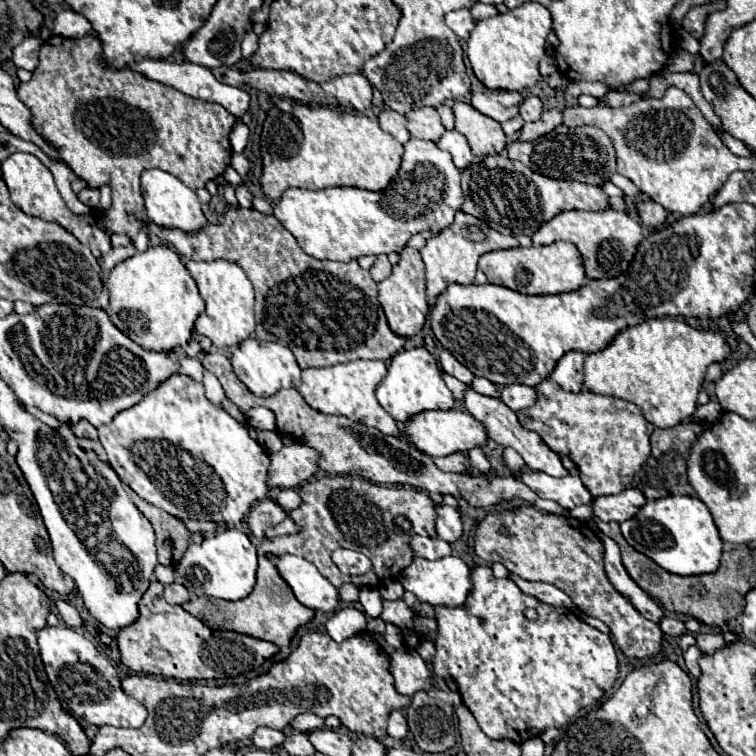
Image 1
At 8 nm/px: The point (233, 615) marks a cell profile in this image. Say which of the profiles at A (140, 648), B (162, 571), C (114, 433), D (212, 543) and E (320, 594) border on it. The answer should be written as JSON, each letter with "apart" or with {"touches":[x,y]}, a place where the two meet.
{"A":{"touches":[228,630]},"B":"apart","C":"apart","D":{"touches":[232,600]},"E":{"touches":[291,589]}}

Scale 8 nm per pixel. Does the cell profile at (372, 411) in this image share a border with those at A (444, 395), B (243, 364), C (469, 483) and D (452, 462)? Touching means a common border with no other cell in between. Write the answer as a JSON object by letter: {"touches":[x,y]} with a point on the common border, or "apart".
{"A":{"touches":[378,399]},"B":{"touches":[301,379]},"C":{"touches":[345,416]},"D":"apart"}

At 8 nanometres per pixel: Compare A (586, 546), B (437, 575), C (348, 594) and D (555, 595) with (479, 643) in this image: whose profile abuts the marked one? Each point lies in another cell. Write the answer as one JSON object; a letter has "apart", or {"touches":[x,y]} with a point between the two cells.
{"A":{"touches":[495,576]},"B":{"touches":[464,599]},"C":"apart","D":{"touches":[536,597]}}

